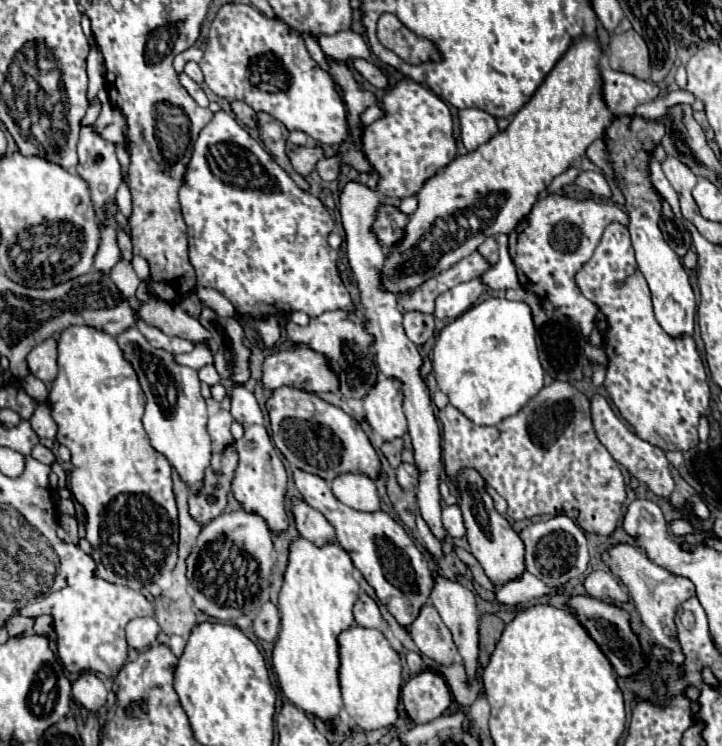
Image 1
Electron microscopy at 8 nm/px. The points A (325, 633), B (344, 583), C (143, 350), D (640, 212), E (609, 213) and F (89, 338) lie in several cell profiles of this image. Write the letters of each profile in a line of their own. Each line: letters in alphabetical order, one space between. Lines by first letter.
A B
C
D
E
F

